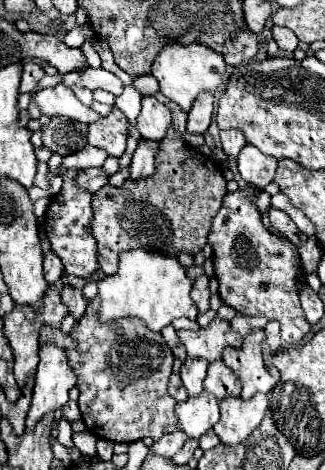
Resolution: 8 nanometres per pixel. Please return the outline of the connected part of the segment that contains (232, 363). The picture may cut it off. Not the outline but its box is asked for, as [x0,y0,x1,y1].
[223,331,279,399]

